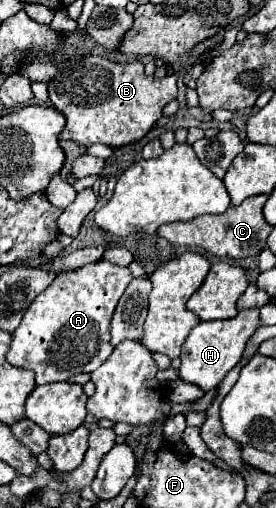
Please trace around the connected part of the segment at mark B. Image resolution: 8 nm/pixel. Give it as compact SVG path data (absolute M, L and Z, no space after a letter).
M83 56L73 60L65 72L49 80L51 106L65 114L67 124L59 138L73 140L85 148L93 144L105 144L121 148L139 142L161 118L163 108L177 96L177 76L153 78L143 74L143 64L129 62L117 64L101 56Z

